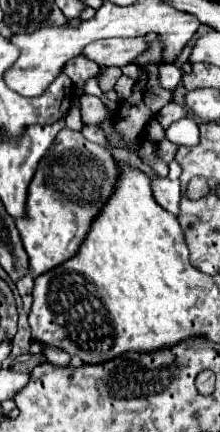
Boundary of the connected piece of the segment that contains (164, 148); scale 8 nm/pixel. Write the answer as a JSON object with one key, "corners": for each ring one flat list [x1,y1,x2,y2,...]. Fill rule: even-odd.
{"corners":[[161,141,157,143,157,157,163,161,163,163,171,163,173,157,175,157,175,151,177,151,177,145,171,143,171,141]]}

